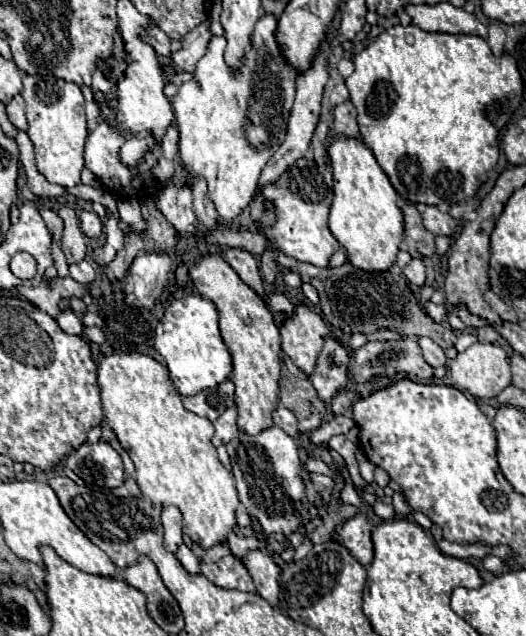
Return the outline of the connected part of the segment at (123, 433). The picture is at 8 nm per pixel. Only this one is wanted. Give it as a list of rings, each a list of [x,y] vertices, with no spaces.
[[[115,352],[99,360],[97,386],[101,390],[105,422],[133,460],[135,482],[143,496],[157,506],[177,506],[183,514],[183,532],[203,548],[211,548],[213,544],[227,540],[229,532],[237,530],[235,508],[239,506],[239,498],[235,490],[235,478],[217,460],[217,450],[211,444],[213,424],[207,418],[185,410],[181,394],[175,392],[167,378],[167,368],[147,354]]]

